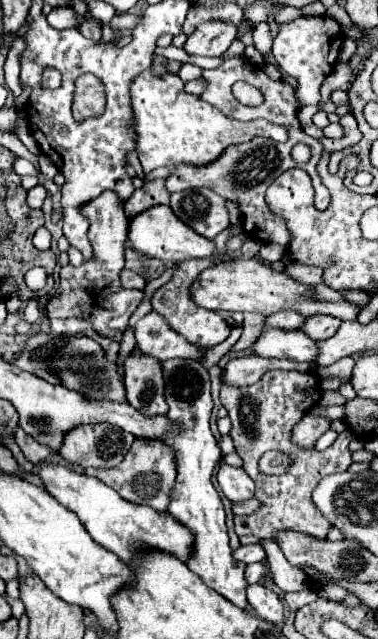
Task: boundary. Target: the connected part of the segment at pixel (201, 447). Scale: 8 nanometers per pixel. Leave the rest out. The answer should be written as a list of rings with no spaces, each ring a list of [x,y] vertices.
[[[168,359],[162,363],[164,375],[164,397],[168,403],[168,417],[172,423],[180,427],[178,433],[168,433],[164,443],[176,455],[176,483],[170,491],[168,513],[176,517],[180,523],[194,531],[194,553],[188,563],[188,569],[194,571],[210,589],[226,597],[236,607],[246,607],[246,587],[248,581],[244,577],[246,565],[232,557],[232,549],[228,543],[226,531],[226,515],[224,505],[218,491],[212,485],[212,471],[218,461],[222,461],[222,451],[218,447],[216,437],[210,431],[210,377],[208,371],[192,359]]]

